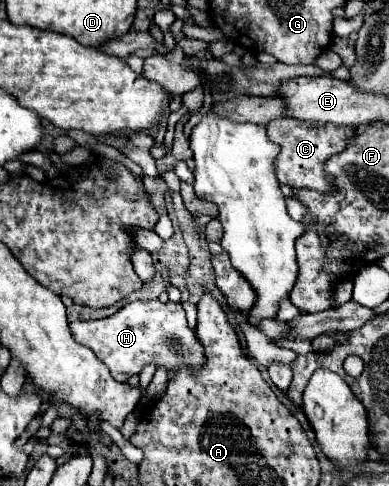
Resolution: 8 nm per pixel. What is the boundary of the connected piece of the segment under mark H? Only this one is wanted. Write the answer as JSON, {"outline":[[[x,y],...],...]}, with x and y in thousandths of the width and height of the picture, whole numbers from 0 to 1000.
{"outline":[[[339,619],[272,656],[190,660],[180,665],[185,689],[201,706],[231,714],[247,735],[283,759],[283,772],[324,788],[339,772],[360,772],[370,751],[401,751],[432,767],[458,767],[468,755],[514,763],[530,751],[524,714],[509,702],[499,677],[483,673],[468,623],[442,619]]]}

